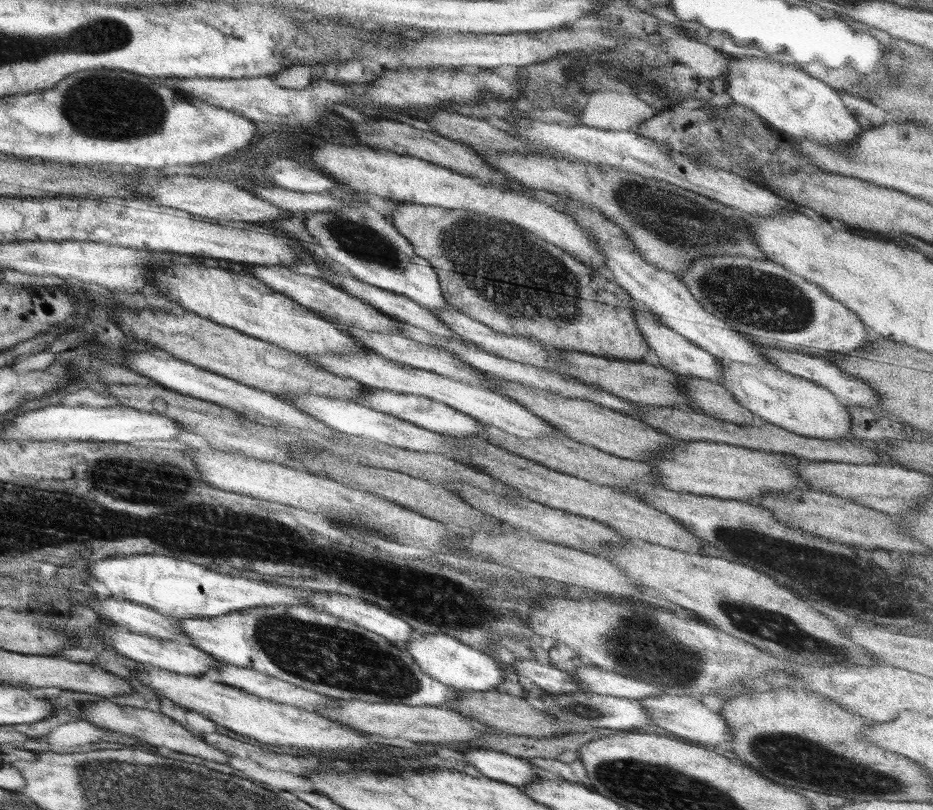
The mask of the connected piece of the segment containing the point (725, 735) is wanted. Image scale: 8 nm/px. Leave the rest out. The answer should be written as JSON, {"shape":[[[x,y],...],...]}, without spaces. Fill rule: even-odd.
{"shape":[[[675,692],[673,694],[638,698],[638,701],[648,709],[648,715],[652,717],[652,724],[655,725],[655,728],[666,728],[666,730],[678,734],[680,738],[694,740],[694,742],[700,742],[700,744],[725,744],[732,740],[732,731],[728,729],[726,719],[720,713],[708,709],[701,699]]]}

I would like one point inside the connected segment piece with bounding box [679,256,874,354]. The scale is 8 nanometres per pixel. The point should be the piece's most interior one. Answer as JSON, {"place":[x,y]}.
{"place":[758,298]}

